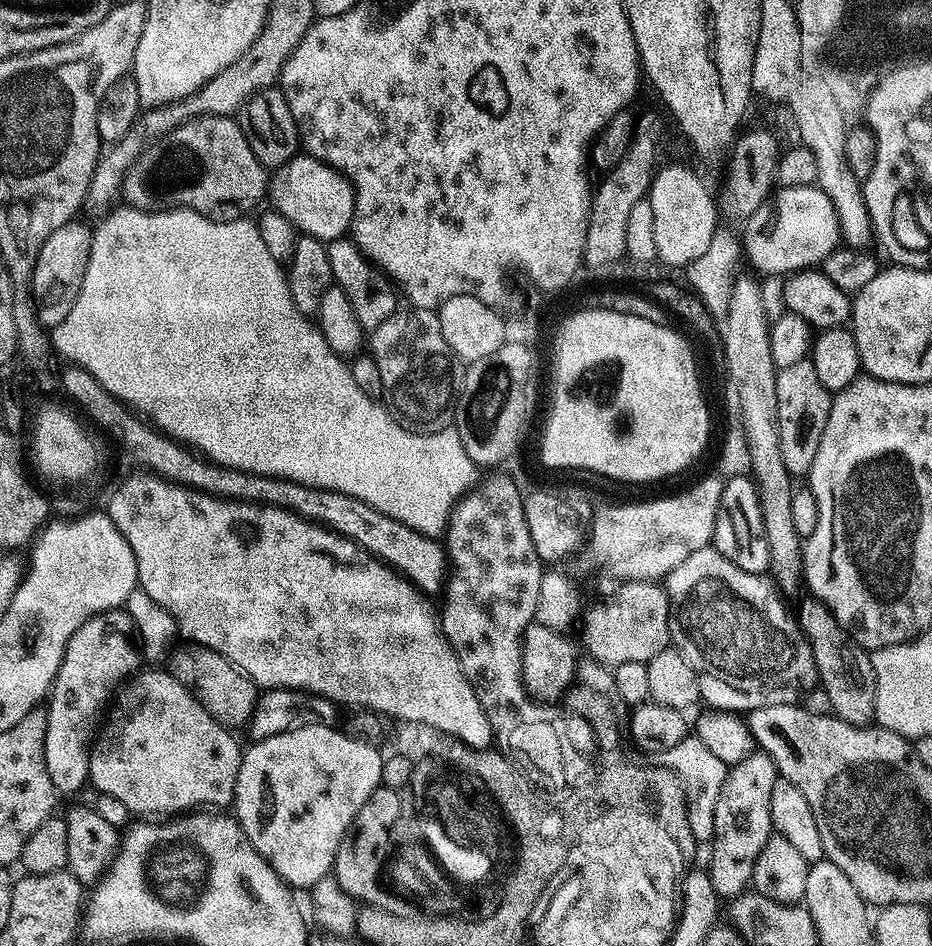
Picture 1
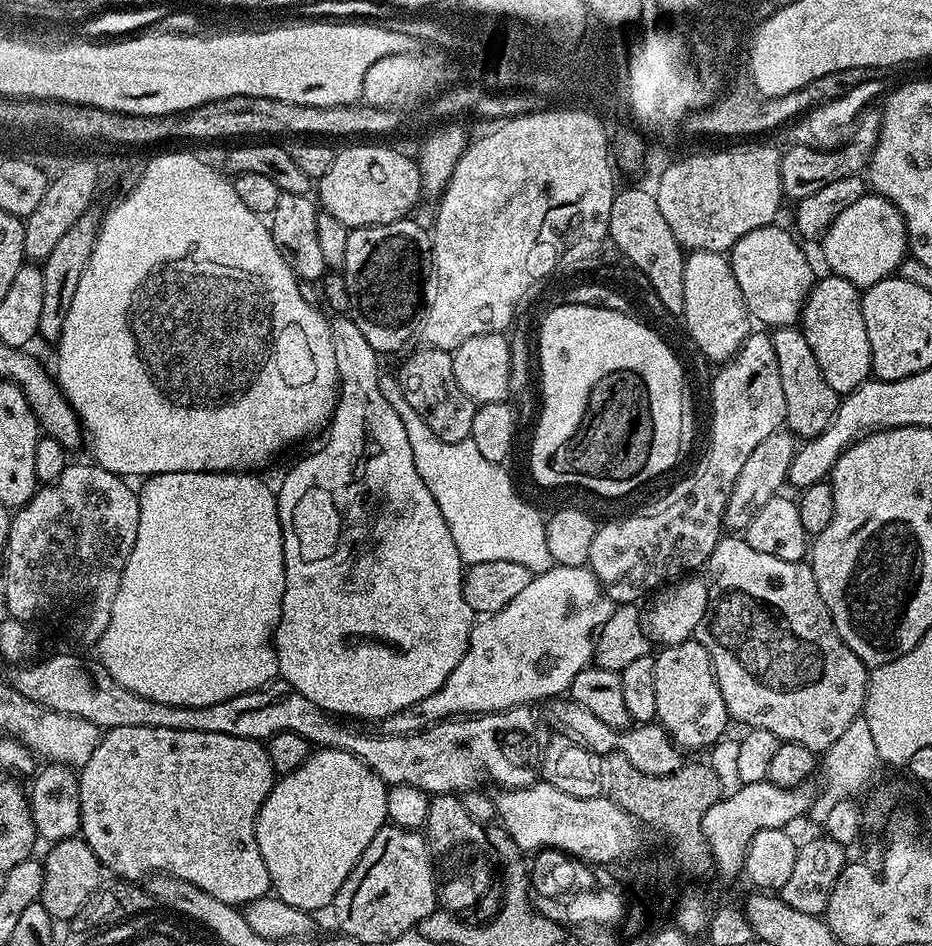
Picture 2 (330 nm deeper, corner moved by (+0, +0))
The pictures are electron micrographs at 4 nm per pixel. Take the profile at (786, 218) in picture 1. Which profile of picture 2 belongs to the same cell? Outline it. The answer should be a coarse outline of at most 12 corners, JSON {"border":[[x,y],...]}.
{"border":[[866,194],[824,229],[827,271],[861,290],[909,255],[906,222]]}

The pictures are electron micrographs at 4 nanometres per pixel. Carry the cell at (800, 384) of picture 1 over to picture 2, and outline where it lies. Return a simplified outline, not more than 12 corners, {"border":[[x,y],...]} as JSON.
{"border":[[770,332],[786,428],[822,434],[842,396],[822,378],[806,334]]}

